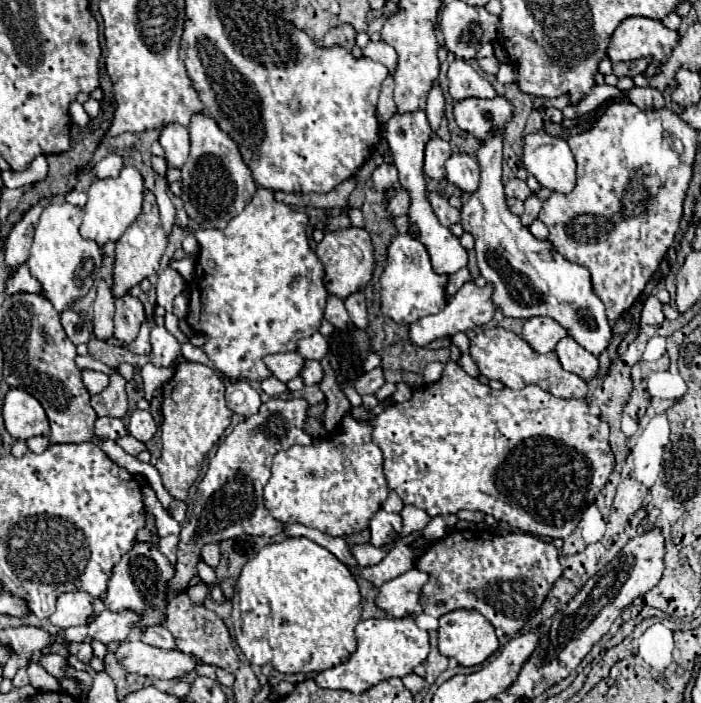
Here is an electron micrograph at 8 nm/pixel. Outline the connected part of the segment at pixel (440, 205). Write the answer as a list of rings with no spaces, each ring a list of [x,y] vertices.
[[[429,193],[427,195],[429,201],[431,201],[431,207],[439,219],[441,225],[449,227],[449,231],[455,235],[455,237],[461,237],[463,235],[463,227],[461,227],[461,211],[451,207],[447,203],[447,197],[439,195],[439,193]]]

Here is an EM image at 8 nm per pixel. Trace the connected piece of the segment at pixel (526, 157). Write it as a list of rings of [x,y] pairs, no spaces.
[[[537,131],[525,137],[523,145],[523,163],[525,169],[535,175],[541,187],[547,187],[555,193],[571,193],[575,189],[575,159],[567,145],[567,141],[547,135],[545,131]]]

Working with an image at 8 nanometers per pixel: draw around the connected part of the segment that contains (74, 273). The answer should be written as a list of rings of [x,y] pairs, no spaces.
[[[53,203],[47,207],[35,227],[35,237],[31,245],[31,255],[27,259],[27,267],[31,275],[41,283],[41,297],[51,301],[57,313],[71,309],[77,301],[81,301],[89,289],[101,267],[101,251],[95,243],[83,239],[79,235],[79,225],[83,219],[83,211],[69,203]]]

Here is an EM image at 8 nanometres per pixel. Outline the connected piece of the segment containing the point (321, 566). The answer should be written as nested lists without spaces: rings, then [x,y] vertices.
[[[289,537],[263,547],[245,567],[235,583],[233,631],[243,655],[253,665],[271,665],[281,673],[319,673],[345,663],[357,649],[353,633],[361,619],[361,593],[353,573],[325,547],[305,539]]]

